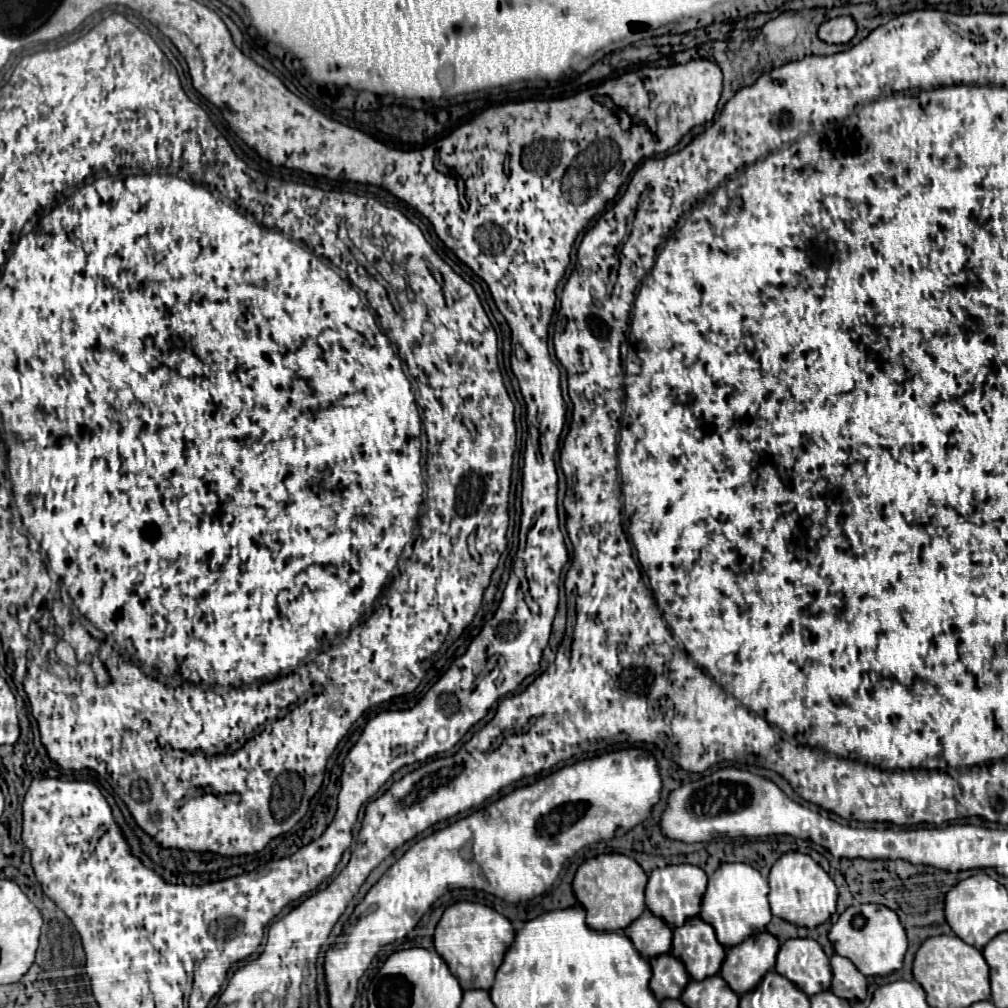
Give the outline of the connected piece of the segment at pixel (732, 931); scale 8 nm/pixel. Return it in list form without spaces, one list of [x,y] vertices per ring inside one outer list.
[[[722,864],[710,878],[708,878],[708,890],[702,898],[702,910],[700,918],[714,926],[716,938],[722,946],[730,948],[744,938],[750,938],[752,934],[766,928],[770,922],[770,906],[768,906],[768,882],[760,876],[760,872],[748,864]]]

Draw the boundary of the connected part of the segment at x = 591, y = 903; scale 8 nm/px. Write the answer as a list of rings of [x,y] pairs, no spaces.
[[[602,854],[596,858],[586,860],[576,876],[574,876],[574,894],[578,902],[586,908],[586,922],[594,930],[624,930],[630,926],[644,910],[644,888],[648,884],[648,876],[642,870],[642,866],[624,854]]]

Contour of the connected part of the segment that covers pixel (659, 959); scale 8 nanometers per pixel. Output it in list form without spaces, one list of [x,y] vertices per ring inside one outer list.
[[[662,954],[650,960],[652,964],[652,980],[650,988],[658,1000],[664,998],[680,998],[686,988],[690,976],[684,970],[684,964],[672,954]]]

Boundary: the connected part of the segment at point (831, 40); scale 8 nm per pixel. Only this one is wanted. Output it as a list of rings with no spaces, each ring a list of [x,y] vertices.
[[[840,16],[840,18],[826,20],[818,28],[818,38],[828,44],[846,44],[854,38],[854,34],[856,34],[856,24],[852,16]]]

